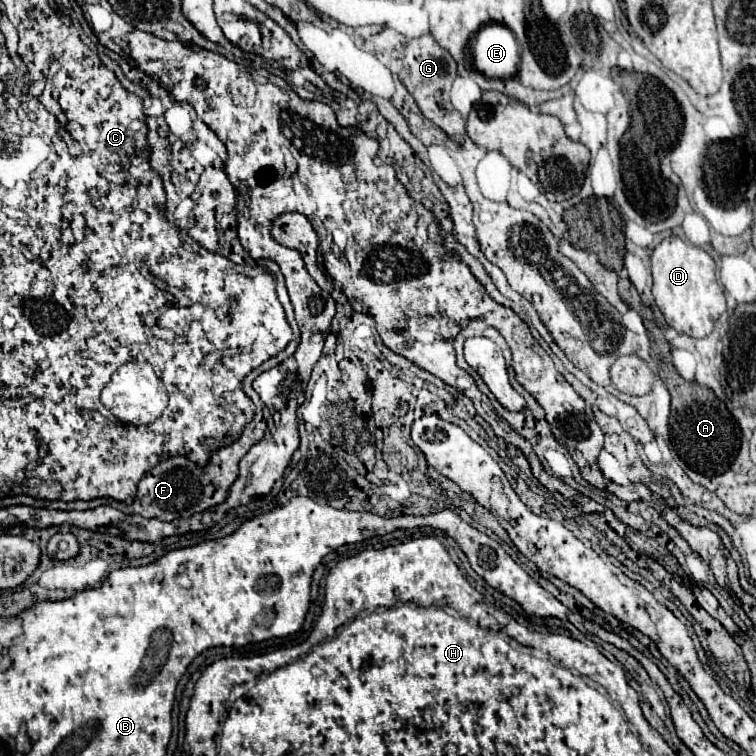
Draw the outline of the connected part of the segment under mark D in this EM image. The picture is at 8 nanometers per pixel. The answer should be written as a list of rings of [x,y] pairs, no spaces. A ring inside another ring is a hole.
[[[677,235],[663,239],[651,253],[653,265],[653,297],[665,321],[689,337],[705,337],[713,331],[715,321],[725,313],[725,295],[715,277],[713,257],[697,245]]]

